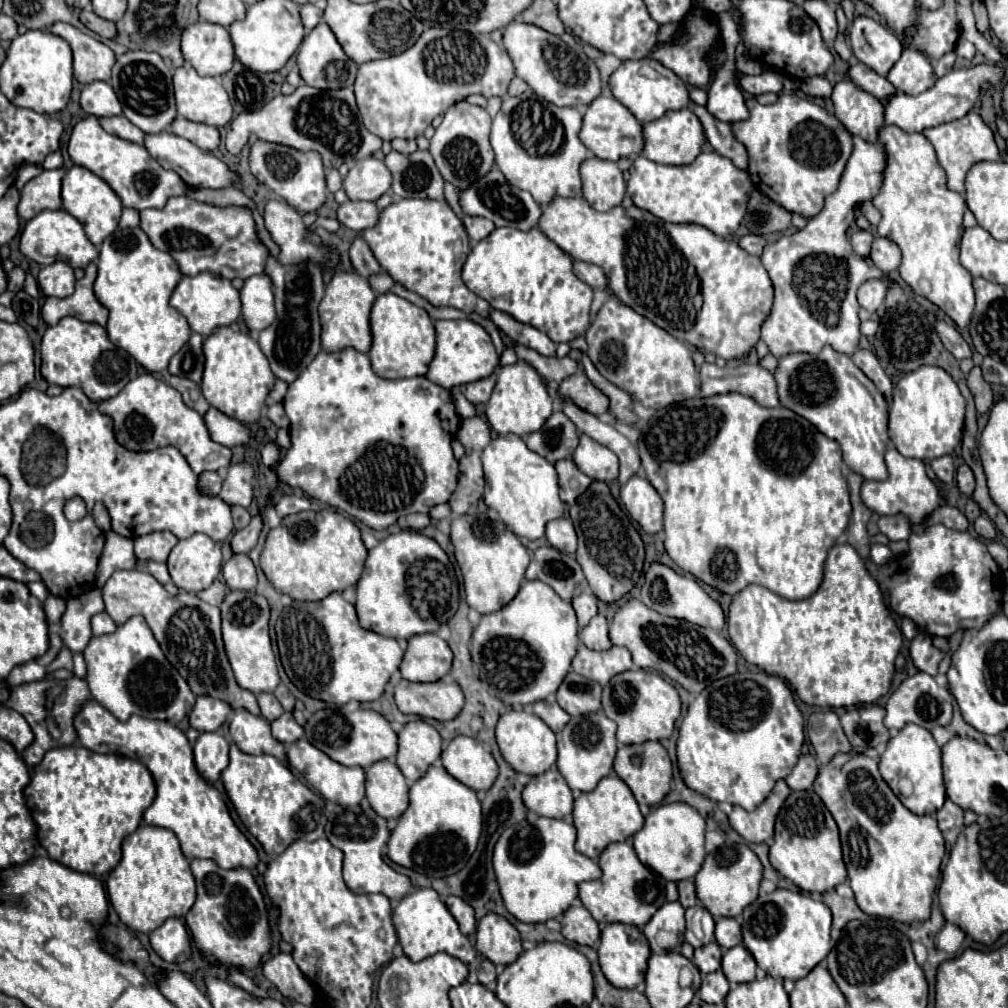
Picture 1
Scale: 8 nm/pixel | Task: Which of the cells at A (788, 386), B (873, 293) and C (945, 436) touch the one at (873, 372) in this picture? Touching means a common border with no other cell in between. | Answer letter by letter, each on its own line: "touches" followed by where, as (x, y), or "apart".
A: touches (870, 380)
B: apart
C: touches (891, 394)

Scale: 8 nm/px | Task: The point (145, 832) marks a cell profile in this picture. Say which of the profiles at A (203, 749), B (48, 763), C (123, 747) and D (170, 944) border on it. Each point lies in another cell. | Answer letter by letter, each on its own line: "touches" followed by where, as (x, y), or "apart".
A: apart
B: touches (121, 847)
C: touches (174, 834)
D: touches (164, 921)

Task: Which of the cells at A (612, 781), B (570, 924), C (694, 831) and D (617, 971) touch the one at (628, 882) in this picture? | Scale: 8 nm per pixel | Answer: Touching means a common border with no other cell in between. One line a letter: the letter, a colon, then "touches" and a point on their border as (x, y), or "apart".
A: touches (613, 842)
B: touches (590, 913)
C: touches (644, 864)
D: touches (623, 923)

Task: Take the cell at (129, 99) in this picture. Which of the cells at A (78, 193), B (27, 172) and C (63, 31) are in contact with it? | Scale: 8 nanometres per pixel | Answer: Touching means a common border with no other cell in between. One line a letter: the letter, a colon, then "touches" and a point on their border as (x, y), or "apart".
A: apart
B: apart
C: touches (111, 68)

